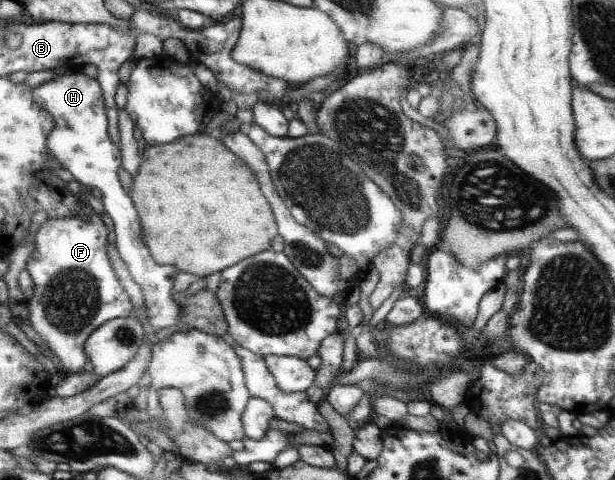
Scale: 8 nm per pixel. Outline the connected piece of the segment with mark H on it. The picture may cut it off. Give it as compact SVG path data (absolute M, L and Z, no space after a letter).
M71 70L69 73L54 76L52 81L44 82L42 86L32 90L32 97L34 103L46 111L54 123L54 128L47 135L45 143L49 159L56 159L79 184L101 191L102 213L107 213L112 221L115 248L122 263L126 265L132 279L141 287L147 323L154 330L174 327L178 323L180 308L170 298L170 289L178 271L174 267L161 267L154 263L140 239L136 211L116 174L121 162L121 153L119 147L111 142L107 132L103 95L96 78L88 78L80 70Z

